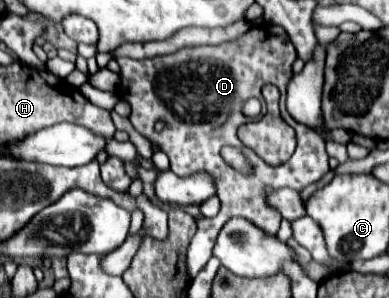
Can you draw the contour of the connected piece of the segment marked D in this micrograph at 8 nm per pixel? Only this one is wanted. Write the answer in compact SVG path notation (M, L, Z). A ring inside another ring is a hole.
M265 23L263 27L251 27L239 39L221 45L183 47L171 55L159 55L143 61L125 57L123 87L119 87L119 97L131 105L129 119L133 127L149 141L157 143L163 153L167 153L171 161L171 171L179 177L187 177L197 171L209 171L215 177L221 211L217 217L197 223L197 233L187 251L187 267L191 277L195 277L205 267L211 257L217 233L231 217L245 217L271 235L279 231L279 223L283 217L277 209L271 209L271 205L267 205L265 185L271 185L273 189L291 187L301 191L309 183L319 181L329 171L329 157L323 137L313 129L297 123L285 109L285 87L292 77L292 64L296 59L297 52L287 39L285 29L273 23ZM267 83L279 87L281 115L285 115L285 123L291 125L297 133L295 153L289 161L277 167L267 165L237 137L237 127L251 121L251 117L243 115L243 103L251 97L257 97L263 103L261 87ZM159 121L165 125L161 133L153 129ZM225 145L239 147L253 163L255 173L249 177L237 175L237 171L231 169L219 155L221 147Z

